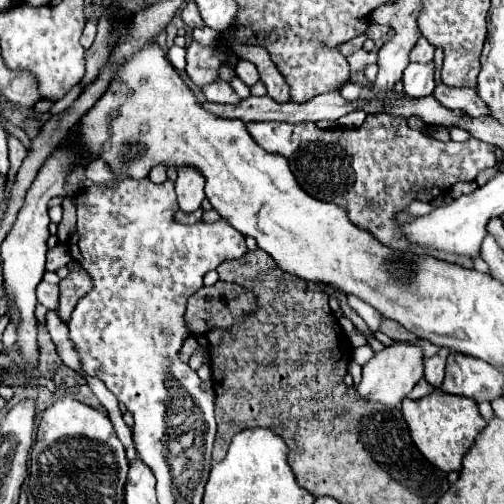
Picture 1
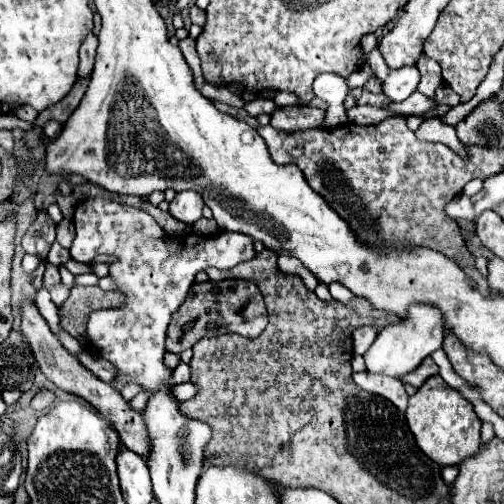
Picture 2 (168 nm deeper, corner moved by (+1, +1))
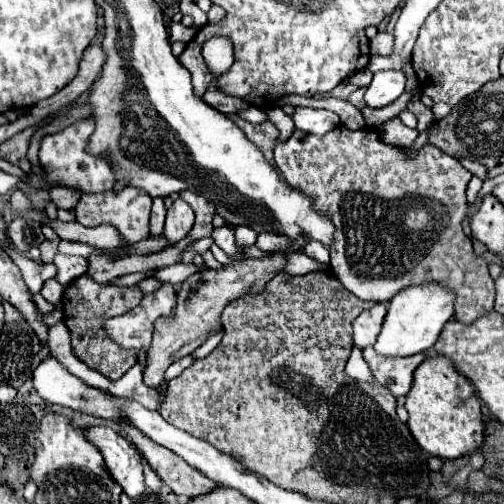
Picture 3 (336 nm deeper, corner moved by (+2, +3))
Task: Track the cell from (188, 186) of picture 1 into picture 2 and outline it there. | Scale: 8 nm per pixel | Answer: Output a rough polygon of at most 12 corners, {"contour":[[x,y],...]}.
{"contour":[[180,192],[170,214],[184,224],[200,220],[204,202],[196,192]]}

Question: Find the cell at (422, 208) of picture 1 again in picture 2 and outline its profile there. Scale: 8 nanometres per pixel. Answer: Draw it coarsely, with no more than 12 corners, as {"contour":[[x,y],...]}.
{"contour":[[466,194],[456,196],[448,206],[450,218],[474,220],[474,204]]}

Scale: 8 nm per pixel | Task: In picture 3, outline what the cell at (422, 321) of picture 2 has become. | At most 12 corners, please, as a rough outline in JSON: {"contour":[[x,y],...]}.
{"contour":[[437,284],[391,300],[373,348],[401,358],[429,350],[453,316]]}

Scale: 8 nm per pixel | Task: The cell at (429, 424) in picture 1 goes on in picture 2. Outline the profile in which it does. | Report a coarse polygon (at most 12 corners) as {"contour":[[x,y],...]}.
{"contour":[[440,376],[410,396],[420,450],[456,466],[480,450],[480,418]]}

